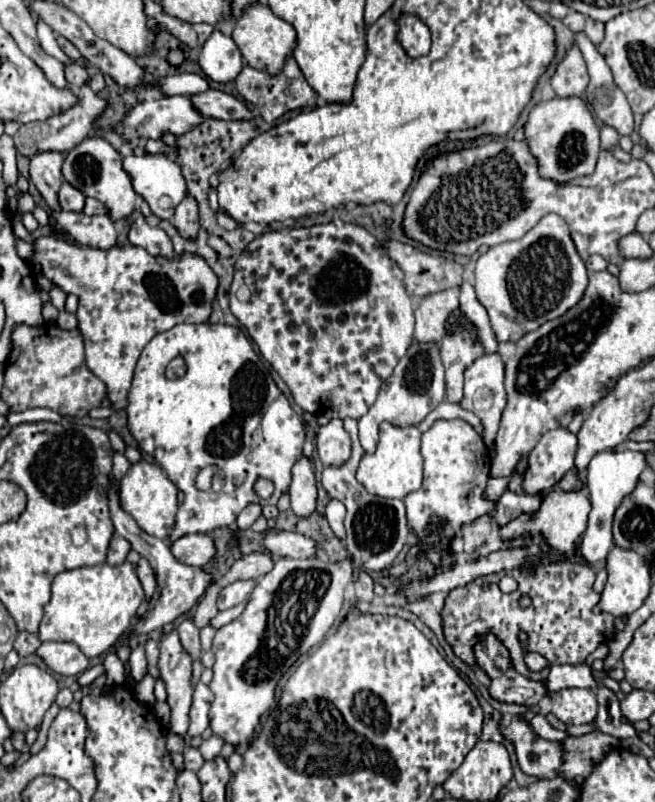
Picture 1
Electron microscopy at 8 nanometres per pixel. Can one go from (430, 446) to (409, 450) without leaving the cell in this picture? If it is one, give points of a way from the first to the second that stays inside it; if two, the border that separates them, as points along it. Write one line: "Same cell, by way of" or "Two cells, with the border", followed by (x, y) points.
Two cells, with the border (402, 499), (405, 496), (407, 496), (407, 494), (420, 490), (423, 483), (424, 458), (421, 454), (420, 449), (420, 441), (422, 434)

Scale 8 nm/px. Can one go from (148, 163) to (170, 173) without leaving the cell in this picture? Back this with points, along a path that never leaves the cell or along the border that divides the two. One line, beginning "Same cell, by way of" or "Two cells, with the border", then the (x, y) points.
Same cell, by way of (159, 167)

